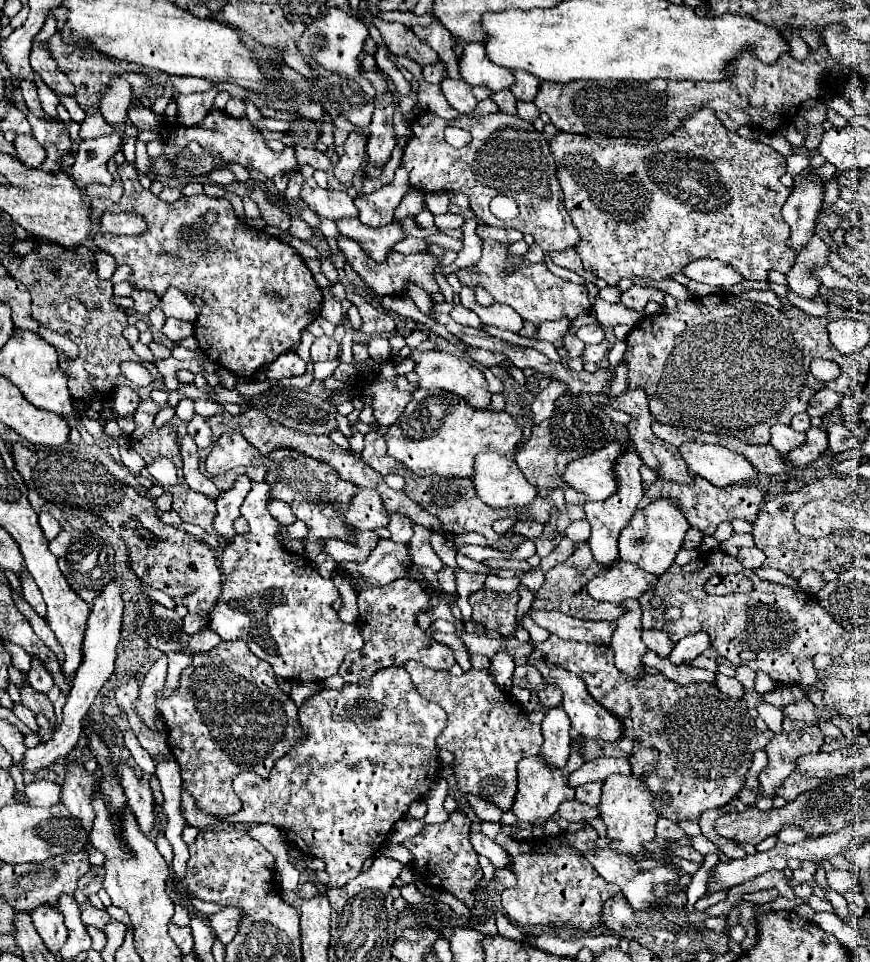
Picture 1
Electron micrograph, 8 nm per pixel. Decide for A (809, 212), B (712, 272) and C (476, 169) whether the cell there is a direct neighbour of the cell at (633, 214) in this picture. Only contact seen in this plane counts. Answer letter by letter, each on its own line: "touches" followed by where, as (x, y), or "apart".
A: touches (788, 224)
B: touches (716, 259)
C: touches (563, 195)

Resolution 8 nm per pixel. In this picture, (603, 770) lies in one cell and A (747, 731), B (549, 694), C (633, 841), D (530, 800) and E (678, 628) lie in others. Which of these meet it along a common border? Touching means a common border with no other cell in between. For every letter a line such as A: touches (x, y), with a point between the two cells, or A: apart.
A: touches (613, 756)
B: apart
C: touches (616, 773)
D: touches (570, 775)
E: apart

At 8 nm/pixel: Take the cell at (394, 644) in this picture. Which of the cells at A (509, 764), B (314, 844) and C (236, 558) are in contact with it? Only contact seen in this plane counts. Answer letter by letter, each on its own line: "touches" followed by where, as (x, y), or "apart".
A: touches (424, 666)
B: touches (373, 673)
C: touches (357, 649)

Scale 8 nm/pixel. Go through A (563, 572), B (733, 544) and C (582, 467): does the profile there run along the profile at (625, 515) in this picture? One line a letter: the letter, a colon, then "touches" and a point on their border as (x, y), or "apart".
A: touches (593, 557)
B: apart
C: touches (617, 478)

